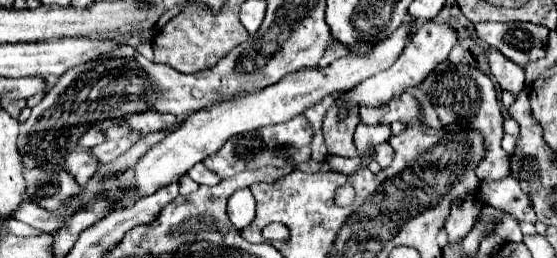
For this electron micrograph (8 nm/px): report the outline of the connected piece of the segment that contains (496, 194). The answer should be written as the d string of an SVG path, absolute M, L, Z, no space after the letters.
M513 175L505 177L501 181L485 181L481 185L479 193L481 193L483 203L499 207L499 209L507 209L519 221L527 221L527 219L531 223L537 221L535 213L529 213L529 211L533 211L529 193L523 193L519 179Z

